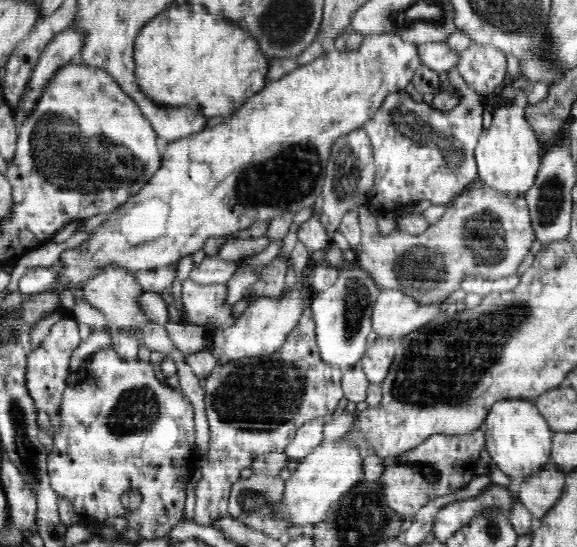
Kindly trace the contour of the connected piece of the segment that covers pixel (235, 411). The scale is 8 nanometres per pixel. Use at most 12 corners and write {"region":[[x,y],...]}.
{"region":[[312,304],[280,348],[206,377],[208,452],[192,522],[228,513],[260,454],[333,414],[339,366]]}

